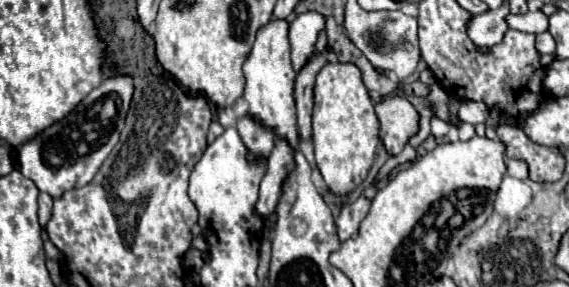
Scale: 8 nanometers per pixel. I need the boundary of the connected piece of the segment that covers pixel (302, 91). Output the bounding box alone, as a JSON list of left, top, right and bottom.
[295,52,327,140]

